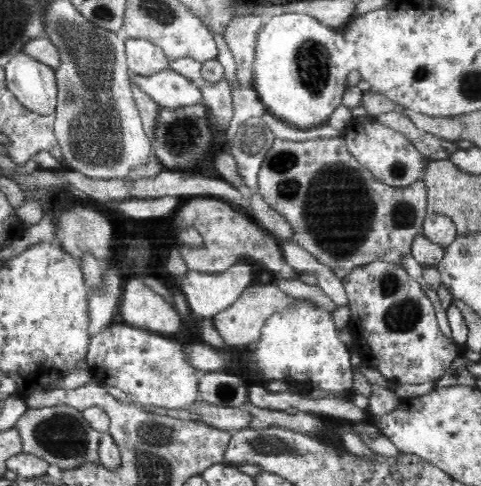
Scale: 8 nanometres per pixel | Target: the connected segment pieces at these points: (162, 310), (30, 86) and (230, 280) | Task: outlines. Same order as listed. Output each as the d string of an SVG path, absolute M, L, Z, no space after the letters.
M140 279L125 280L120 301L120 316L130 326L166 336L172 332L168 320L170 304Z
M24 52L4 68L7 87L22 105L42 116L55 114L58 86L54 69Z
M242 258L222 274L213 275L187 268L186 274L175 280L178 284L178 290L184 294L193 314L199 318L212 318L218 312L230 308L240 298L246 287L251 284L252 267L245 261L245 258Z

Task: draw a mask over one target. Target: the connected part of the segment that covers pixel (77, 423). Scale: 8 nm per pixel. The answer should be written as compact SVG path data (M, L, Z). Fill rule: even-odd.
M58 403L56 406L29 408L17 420L15 428L22 437L23 453L42 458L48 464L56 464L62 470L73 469L86 463L99 463L99 444L102 434L93 430L84 419L83 412Z

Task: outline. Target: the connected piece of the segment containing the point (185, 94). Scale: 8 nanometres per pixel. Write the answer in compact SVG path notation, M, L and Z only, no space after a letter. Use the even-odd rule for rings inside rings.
M167 69L153 77L131 76L137 86L158 103L160 107L181 107L204 101L201 87L185 75Z

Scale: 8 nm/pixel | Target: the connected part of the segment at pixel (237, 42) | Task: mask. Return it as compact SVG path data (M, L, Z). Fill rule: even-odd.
M246 16L232 19L224 29L224 40L236 61L238 83L243 86L254 84L255 44L263 26L260 16Z

